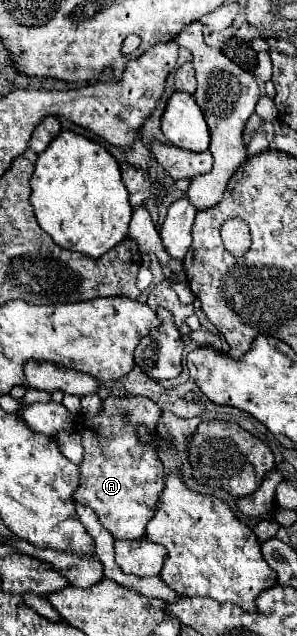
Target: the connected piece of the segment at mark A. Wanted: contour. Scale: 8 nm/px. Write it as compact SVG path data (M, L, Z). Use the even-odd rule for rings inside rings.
M108 396L102 400L100 414L78 414L76 418L74 428L82 436L84 460L80 464L80 486L74 492L74 500L90 506L116 540L142 538L146 524L158 510L164 470L154 446L138 438L138 426L146 426L146 432L152 434L158 430L160 418L162 410L146 396Z

